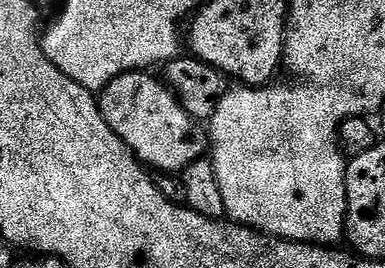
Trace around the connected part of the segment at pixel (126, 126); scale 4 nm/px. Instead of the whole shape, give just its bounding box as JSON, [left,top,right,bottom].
[98,72,210,172]

